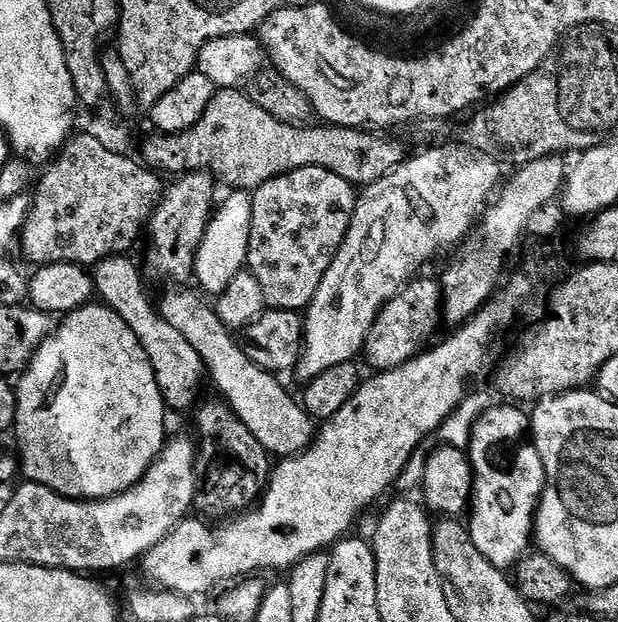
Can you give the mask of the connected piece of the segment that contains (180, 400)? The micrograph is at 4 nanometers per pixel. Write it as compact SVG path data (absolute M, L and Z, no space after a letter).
M111 255L104 260L97 262L91 270L92 284L99 300L108 308L113 309L134 331L140 346L144 348L144 353L148 356L148 362L152 364L155 373L157 387L169 410L188 409L196 401L196 392L200 389L200 380L205 380L206 370L200 361L198 351L166 323L166 319L161 317L157 306L148 302L148 297L144 291L144 283L136 271L136 265L125 255Z

